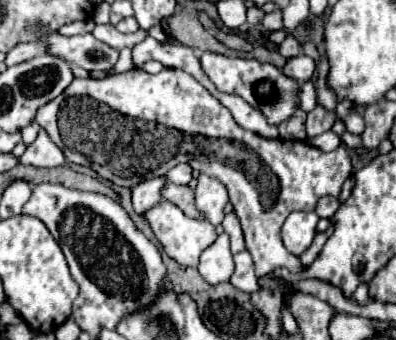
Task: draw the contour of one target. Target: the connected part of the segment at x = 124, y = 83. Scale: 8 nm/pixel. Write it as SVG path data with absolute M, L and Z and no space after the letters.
M163 68L159 74L147 74L145 70L129 70L125 74L117 74L117 76L107 76L107 78L75 78L65 90L63 94L59 94L55 100L43 104L43 108L39 108L37 116L35 116L35 122L47 130L47 134L51 136L51 140L63 150L65 158L69 162L75 162L75 164L83 164L83 166L93 166L95 172L99 172L99 176L111 180L113 184L117 186L127 186L127 188L133 188L137 186L139 182L143 180L149 180L149 178L157 178L157 176L165 176L175 164L179 162L187 162L193 170L199 170L211 178L217 178L219 182L225 184L227 192L229 192L229 198L231 198L231 204L235 208L235 214L239 216L241 220L241 226L243 226L243 234L245 234L245 244L247 244L247 250L251 252L253 256L253 262L255 262L255 270L257 270L257 276L265 276L277 268L287 268L291 272L299 272L303 270L301 262L297 256L293 256L291 252L287 252L287 248L283 246L281 242L281 234L279 234L279 226L283 226L283 220L291 214L291 212L297 212L297 210L311 210L311 206L317 204L319 198L323 196L339 196L341 194L341 188L343 188L343 182L351 176L351 160L349 160L349 152L345 146L339 146L335 148L333 152L323 152L311 144L305 144L305 142L299 142L299 140L281 140L281 138L275 138L275 140L267 140L267 138L261 138L257 136L255 132L249 132L249 130L243 130L237 126L237 122L233 120L231 112L227 108L223 108L223 104L219 104L219 100L215 100L215 96L211 96L191 74L183 72L183 70L177 70L177 68Z

